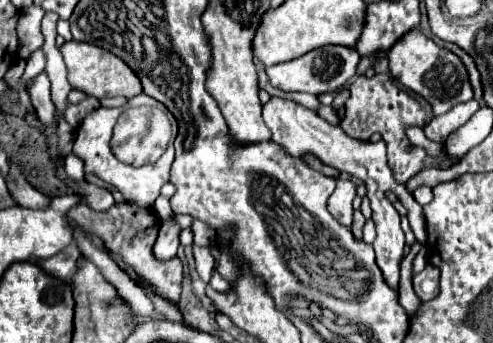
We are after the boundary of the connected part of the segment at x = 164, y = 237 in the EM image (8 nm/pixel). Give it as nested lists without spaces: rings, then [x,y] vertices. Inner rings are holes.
[[[174,214],[170,218],[166,218],[162,222],[162,228],[160,228],[160,234],[158,234],[158,240],[156,240],[156,258],[172,258],[180,246],[180,226],[176,224],[174,220]]]

